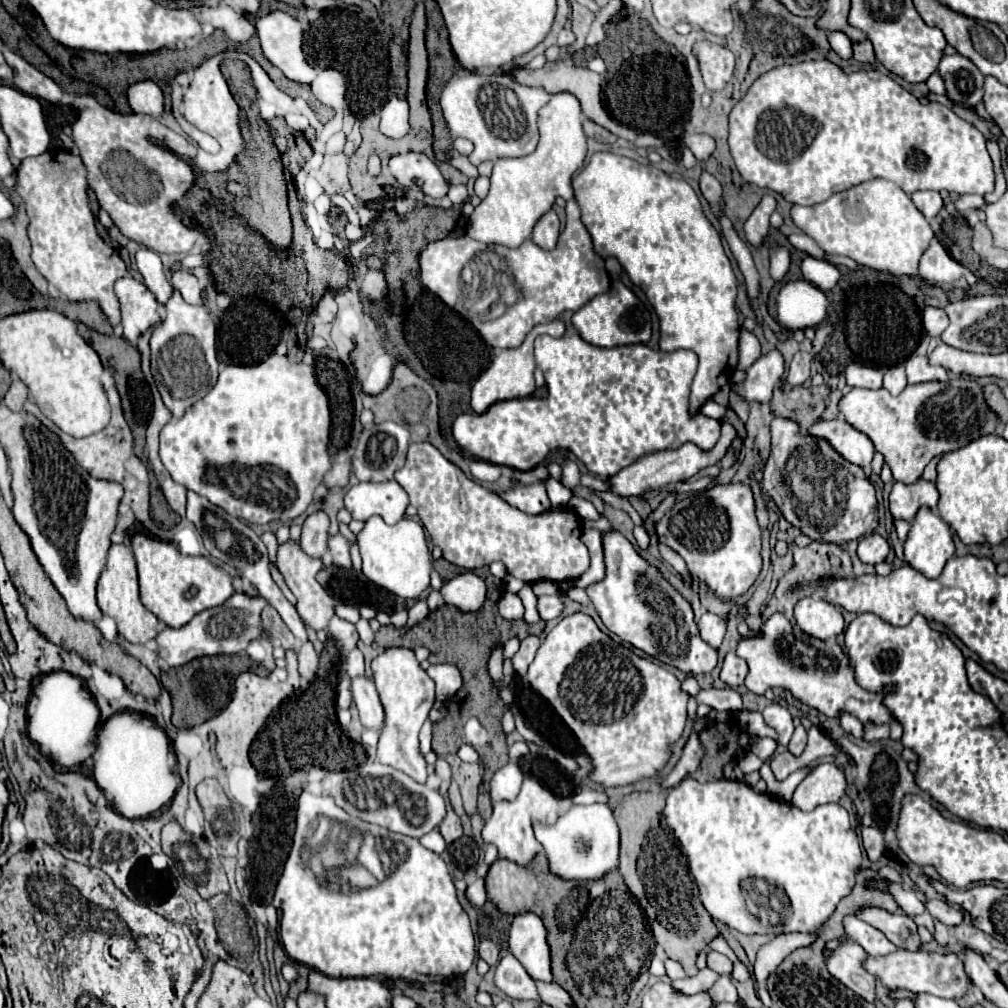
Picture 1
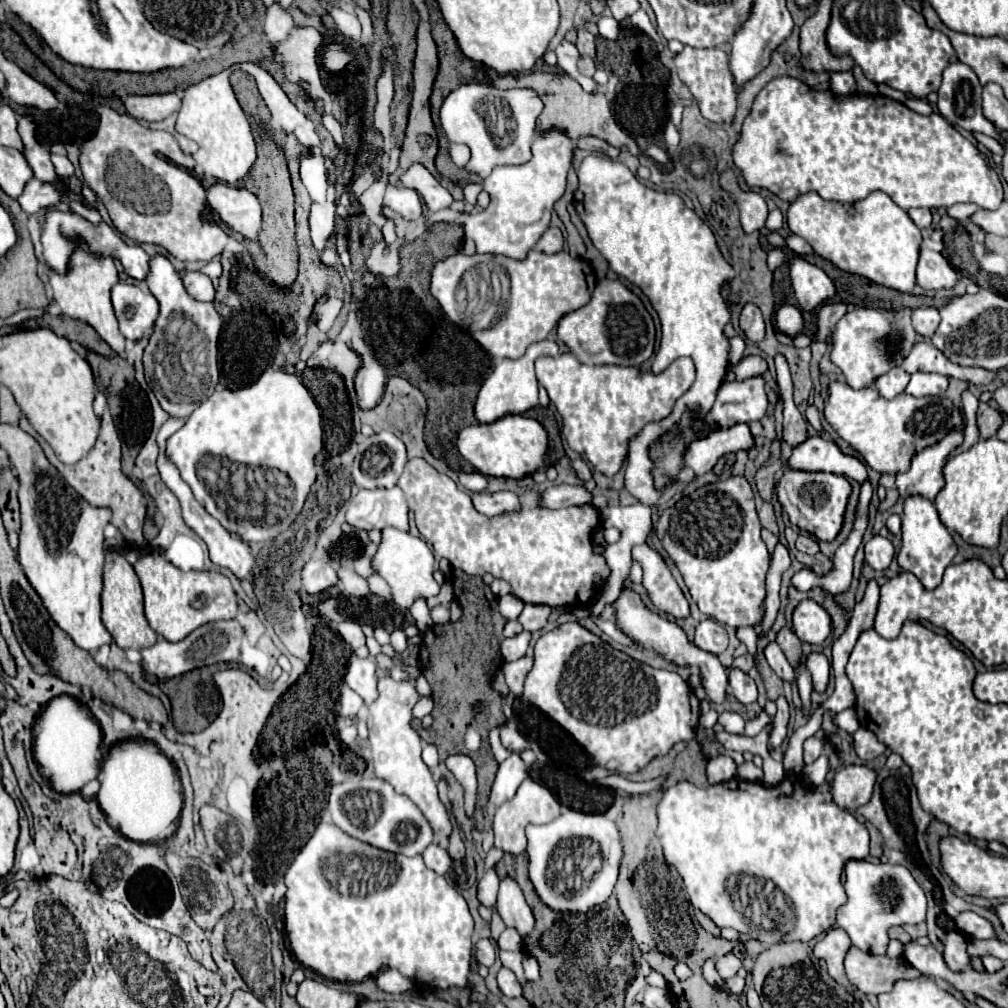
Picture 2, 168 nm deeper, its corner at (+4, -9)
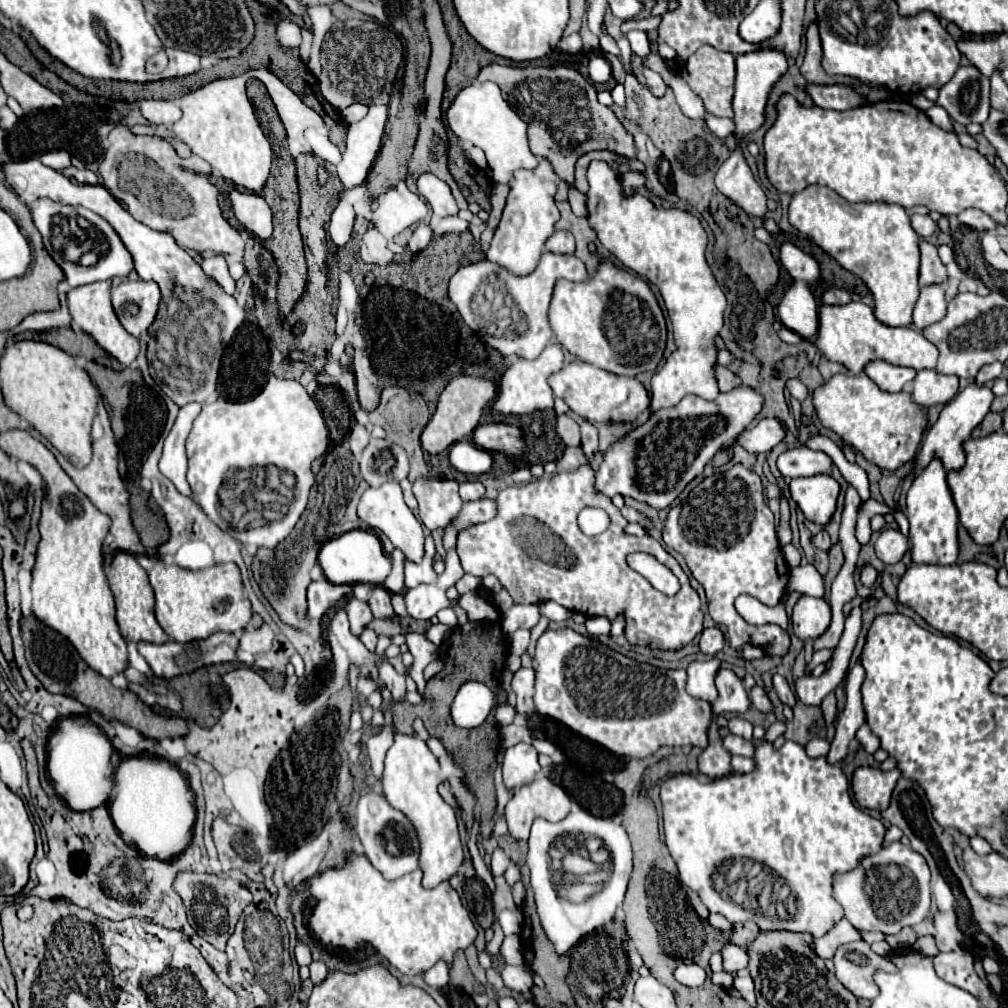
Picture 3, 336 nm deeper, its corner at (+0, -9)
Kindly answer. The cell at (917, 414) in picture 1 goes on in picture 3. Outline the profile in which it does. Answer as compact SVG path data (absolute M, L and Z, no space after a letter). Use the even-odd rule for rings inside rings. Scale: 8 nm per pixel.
M834 374L828 382L824 382L822 386L818 386L814 390L814 408L816 408L816 414L818 414L824 428L838 434L846 444L850 444L866 460L870 460L878 468L890 470L890 472L898 470L900 466L904 466L906 462L910 462L916 456L922 434L928 426L926 414L922 414L918 410L918 404L912 400L912 396L908 392L896 392L896 394L884 392L866 374L858 374L858 376Z

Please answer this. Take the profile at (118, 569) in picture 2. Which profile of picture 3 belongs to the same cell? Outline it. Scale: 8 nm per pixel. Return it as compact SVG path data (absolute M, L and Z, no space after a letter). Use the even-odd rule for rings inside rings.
M118 552L114 556L108 570L108 584L116 598L116 620L126 640L132 640L132 642L144 640L144 642L154 642L154 644L168 642L168 634L162 630L154 614L154 590L148 582L148 574L132 554Z

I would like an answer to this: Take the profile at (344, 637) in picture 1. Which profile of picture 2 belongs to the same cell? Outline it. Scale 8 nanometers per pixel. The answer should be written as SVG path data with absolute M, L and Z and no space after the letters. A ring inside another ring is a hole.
M340 622L340 624L336 624L336 632L344 638L344 642L348 646L364 644L364 634L356 622Z

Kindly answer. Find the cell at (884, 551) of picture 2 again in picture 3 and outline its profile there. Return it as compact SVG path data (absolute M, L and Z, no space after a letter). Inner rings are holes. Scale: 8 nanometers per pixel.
M886 528L880 532L874 548L876 548L876 556L884 564L896 564L902 560L904 552L908 550L908 538L900 530Z

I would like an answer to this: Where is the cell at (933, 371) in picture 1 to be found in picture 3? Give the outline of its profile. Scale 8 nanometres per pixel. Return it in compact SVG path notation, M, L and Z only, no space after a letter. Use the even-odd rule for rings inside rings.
M920 370L914 378L912 400L920 406L932 404L946 404L958 392L958 378L938 374L936 370Z

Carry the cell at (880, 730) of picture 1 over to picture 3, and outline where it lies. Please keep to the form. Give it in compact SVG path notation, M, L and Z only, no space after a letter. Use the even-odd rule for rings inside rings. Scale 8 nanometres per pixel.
M866 724L860 726L860 730L856 732L856 740L860 742L860 746L868 752L868 754L874 754L878 748L880 748L880 740L870 732L870 728Z

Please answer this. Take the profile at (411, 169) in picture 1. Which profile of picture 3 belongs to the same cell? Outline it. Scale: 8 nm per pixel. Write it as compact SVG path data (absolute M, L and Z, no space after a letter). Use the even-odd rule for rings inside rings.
M422 174L416 182L418 192L426 198L426 202L432 208L432 214L436 218L444 218L444 216L454 216L458 214L458 206L456 200L450 194L450 188L436 178L434 174Z

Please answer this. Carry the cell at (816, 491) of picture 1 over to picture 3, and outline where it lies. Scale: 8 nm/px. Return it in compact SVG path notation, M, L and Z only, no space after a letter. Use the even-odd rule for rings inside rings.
M816 474L810 478L794 478L790 482L790 494L808 520L826 524L836 510L840 486L830 474Z

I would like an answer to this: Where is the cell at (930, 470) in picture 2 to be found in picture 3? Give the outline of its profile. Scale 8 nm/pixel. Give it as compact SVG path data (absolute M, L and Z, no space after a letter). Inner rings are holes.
M976 382L968 384L962 392L956 394L956 398L952 398L944 410L940 412L938 420L932 424L930 432L924 438L924 444L918 452L918 468L924 468L932 458L940 458L944 462L946 470L960 470L964 466L964 450L962 450L962 442L970 436L970 432L982 422L982 418L990 412L990 407L994 400L994 392L988 386L980 386Z

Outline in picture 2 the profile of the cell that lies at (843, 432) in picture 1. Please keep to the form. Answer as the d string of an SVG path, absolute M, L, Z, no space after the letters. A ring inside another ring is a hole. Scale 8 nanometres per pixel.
M808 436L806 442L798 444L788 466L812 472L834 472L854 478L860 484L866 480L866 466L856 456L844 454L832 440L822 436Z

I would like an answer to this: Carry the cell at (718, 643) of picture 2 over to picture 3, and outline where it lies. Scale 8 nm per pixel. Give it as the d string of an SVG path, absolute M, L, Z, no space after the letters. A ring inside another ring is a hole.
M704 628L704 632L700 634L700 650L706 656L714 656L722 650L724 646L724 636L718 628Z

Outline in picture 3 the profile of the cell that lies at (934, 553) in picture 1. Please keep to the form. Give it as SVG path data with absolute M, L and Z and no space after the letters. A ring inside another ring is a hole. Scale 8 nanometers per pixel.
M934 458L928 466L924 466L910 490L906 500L906 518L910 522L910 542L912 542L912 560L916 564L954 564L958 558L958 510L946 482L944 464Z

